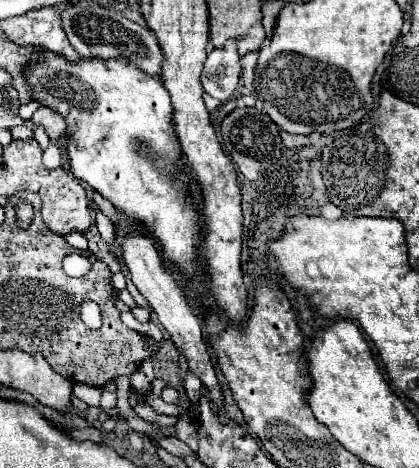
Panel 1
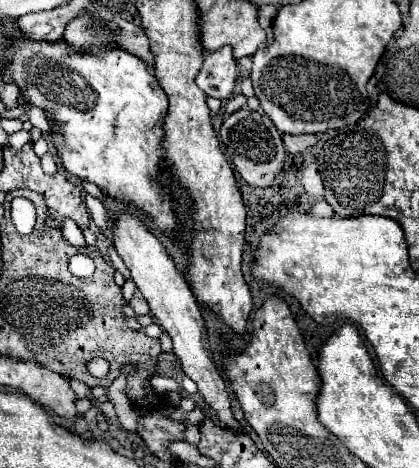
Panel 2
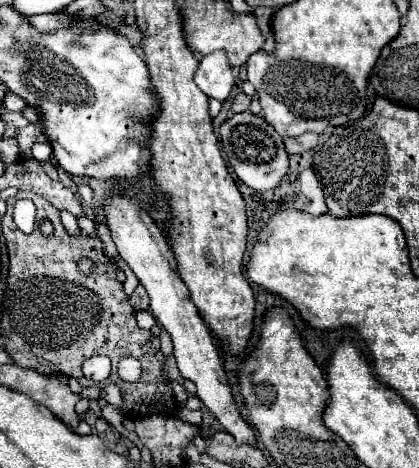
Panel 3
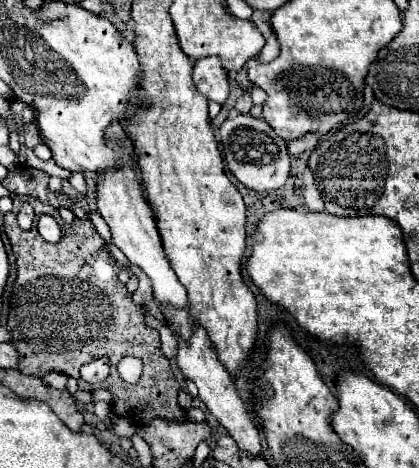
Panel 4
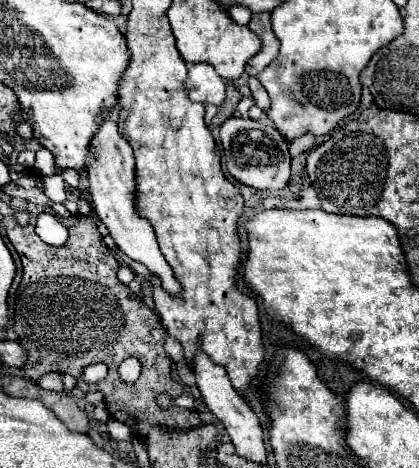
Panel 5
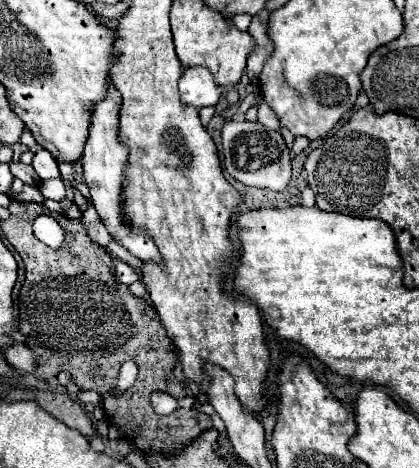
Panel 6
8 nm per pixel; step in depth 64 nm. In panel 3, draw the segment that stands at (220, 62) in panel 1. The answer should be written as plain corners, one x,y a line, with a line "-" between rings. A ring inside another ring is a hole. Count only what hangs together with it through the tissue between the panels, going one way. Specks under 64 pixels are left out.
212,52
200,60
200,66
194,74
194,82
208,96
224,102
230,96
234,86
232,68
224,52

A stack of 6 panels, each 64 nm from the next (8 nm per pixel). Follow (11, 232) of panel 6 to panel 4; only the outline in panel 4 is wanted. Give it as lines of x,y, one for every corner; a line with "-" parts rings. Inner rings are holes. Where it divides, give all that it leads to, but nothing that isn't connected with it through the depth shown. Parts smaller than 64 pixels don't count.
14,196
14,210
4,216
4,230
18,266
18,278
8,312
12,344
16,344
20,352
18,370
26,376
62,372
66,376
74,376
78,386
88,392
104,388
114,396
112,412
136,428
152,422
154,418
170,422
188,420
186,410
182,410
176,402
180,384
170,370
168,358
160,350
160,334
144,324
146,310
144,306
134,304
132,294
128,294
126,286
118,280
120,266
106,250
106,244
94,224
88,218
76,218
68,224
60,218
56,208
30,196
-
24,202
32,204
36,216
50,214
56,218
64,230
64,238
58,244
44,242
36,224
32,224
30,230
22,230
16,224
16,214
-
100,356
110,360
110,376
102,384
88,384
80,380
80,366
-
124,356
136,356
144,364
142,378
136,384
124,382
116,372
116,364

